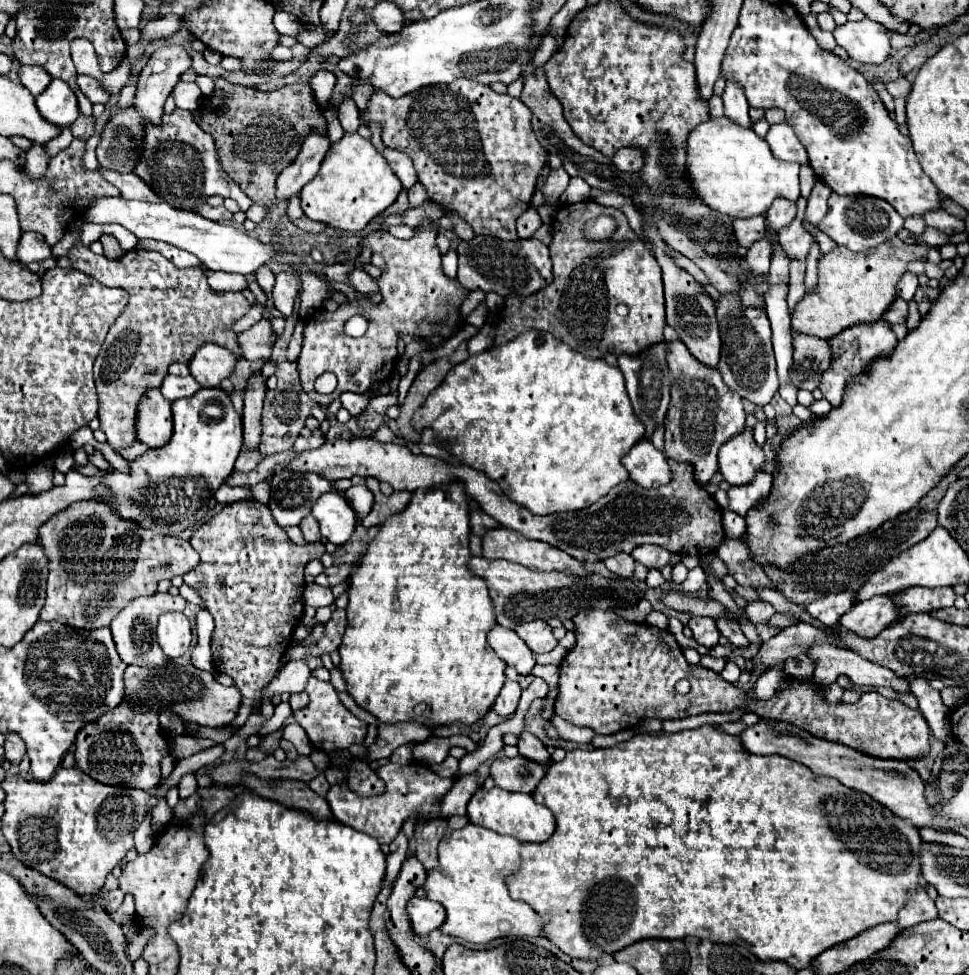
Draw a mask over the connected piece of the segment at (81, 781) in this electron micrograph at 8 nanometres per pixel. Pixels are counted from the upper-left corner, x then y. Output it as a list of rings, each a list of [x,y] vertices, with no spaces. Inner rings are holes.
[[[217,744],[205,752],[193,754],[189,758],[183,758],[177,762],[175,770],[167,778],[167,782],[159,788],[157,796],[149,796],[147,792],[133,790],[133,788],[113,788],[95,782],[91,776],[83,774],[79,768],[59,768],[55,776],[49,782],[25,782],[25,780],[3,780],[3,790],[7,794],[5,798],[5,814],[1,818],[3,836],[11,846],[11,852],[17,860],[21,860],[25,866],[57,880],[59,884],[65,884],[75,894],[79,894],[83,900],[91,898],[99,892],[99,888],[105,882],[105,876],[117,866],[117,862],[133,848],[133,832],[143,822],[145,806],[155,806],[159,798],[167,794],[171,786],[175,786],[183,774],[197,772],[201,766],[215,764],[223,756],[223,746]]]

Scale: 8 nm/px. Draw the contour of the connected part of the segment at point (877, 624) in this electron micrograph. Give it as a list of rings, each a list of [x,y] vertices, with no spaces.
[[[873,596],[869,600],[857,602],[849,612],[839,618],[839,626],[861,638],[875,638],[879,632],[895,622],[899,616],[897,606],[891,596]]]

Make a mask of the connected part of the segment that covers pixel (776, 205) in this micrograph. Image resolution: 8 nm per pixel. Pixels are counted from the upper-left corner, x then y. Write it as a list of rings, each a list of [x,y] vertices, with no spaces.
[[[779,198],[771,204],[771,208],[767,210],[767,220],[773,224],[775,230],[783,228],[785,224],[789,224],[797,214],[797,206],[795,202],[791,200],[785,200],[785,198]]]

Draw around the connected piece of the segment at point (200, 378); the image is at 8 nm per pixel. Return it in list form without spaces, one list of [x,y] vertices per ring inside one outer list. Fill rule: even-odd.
[[[203,344],[189,362],[193,378],[203,388],[215,388],[223,378],[229,378],[235,368],[235,354],[219,344]]]

